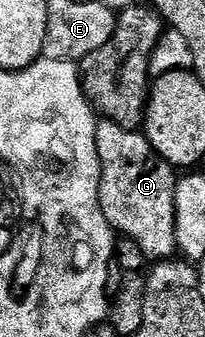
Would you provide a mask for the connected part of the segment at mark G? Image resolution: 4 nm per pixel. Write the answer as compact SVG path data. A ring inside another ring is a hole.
M102 118L95 129L95 144L101 162L99 201L105 220L118 236L131 239L143 249L146 260L164 261L178 254L175 235L175 193L178 176L174 167L149 144L140 130L123 129Z

